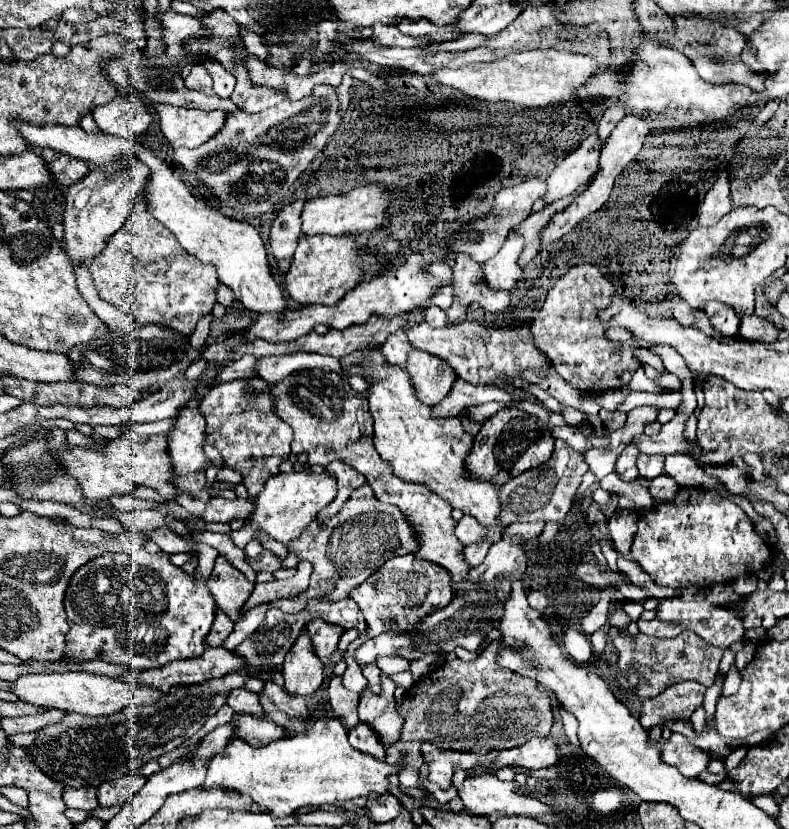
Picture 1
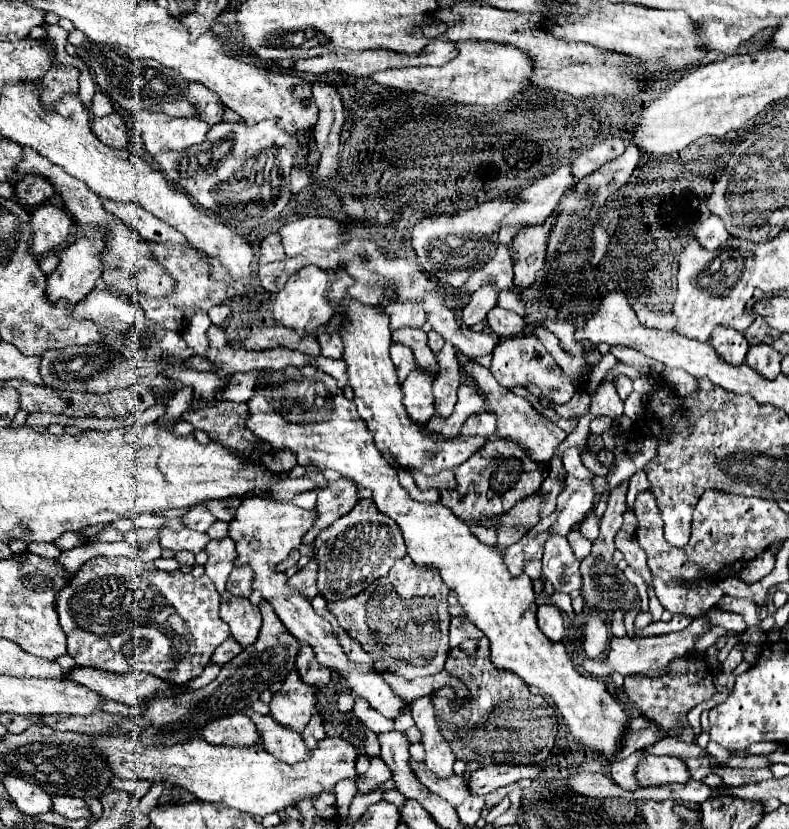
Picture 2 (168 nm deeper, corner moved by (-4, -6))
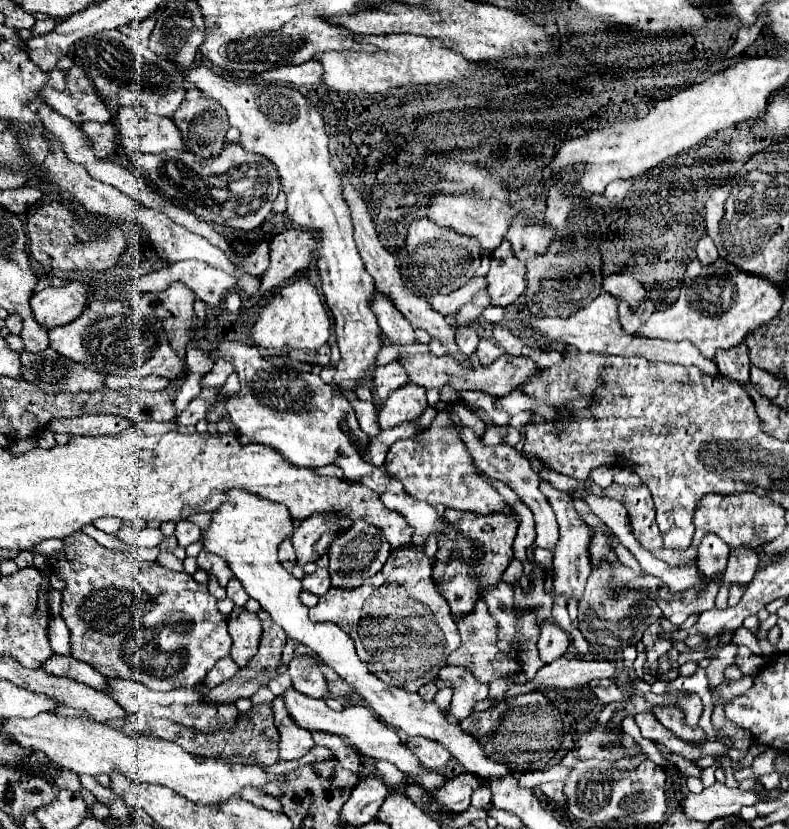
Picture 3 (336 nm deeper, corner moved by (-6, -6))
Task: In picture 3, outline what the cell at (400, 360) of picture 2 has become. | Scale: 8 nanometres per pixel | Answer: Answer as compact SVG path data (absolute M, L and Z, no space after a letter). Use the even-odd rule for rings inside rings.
M397 360L377 368L373 372L373 404L377 406L377 402L383 402L393 390L407 384L407 380L409 378Z

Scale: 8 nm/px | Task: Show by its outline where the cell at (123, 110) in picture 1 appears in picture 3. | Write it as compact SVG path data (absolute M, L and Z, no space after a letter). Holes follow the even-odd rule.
M83 122L81 130L85 130L85 136L89 136L89 140L93 144L93 152L95 152L97 158L103 160L115 150L115 146L117 146L117 142L115 142L117 130L115 130L115 126L111 122L105 122L105 124Z

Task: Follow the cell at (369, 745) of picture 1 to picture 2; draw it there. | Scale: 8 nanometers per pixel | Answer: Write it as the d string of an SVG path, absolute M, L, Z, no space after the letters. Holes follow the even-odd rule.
M361 754L357 758L357 772L359 772L359 776L363 776L357 780L357 790L363 794L377 790L383 782L387 782L391 778L391 770L387 768L387 764L383 764L383 760L379 756Z

